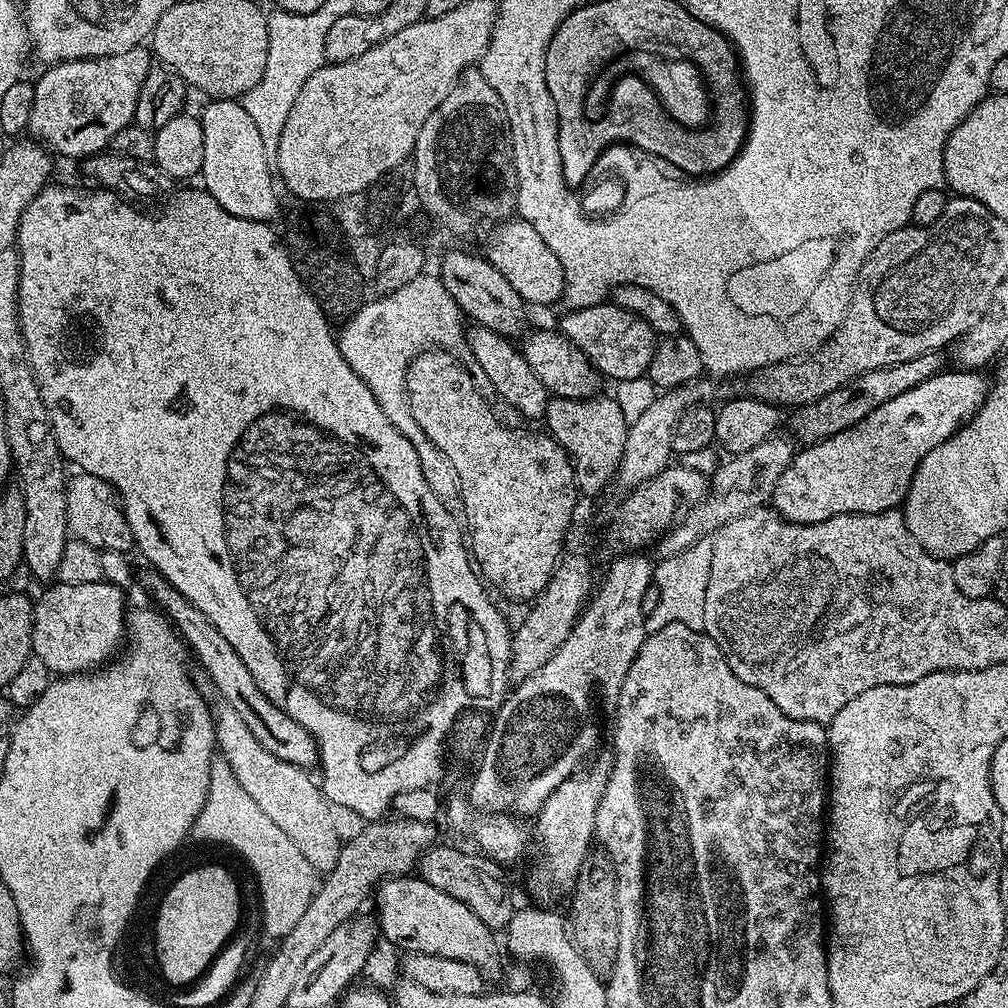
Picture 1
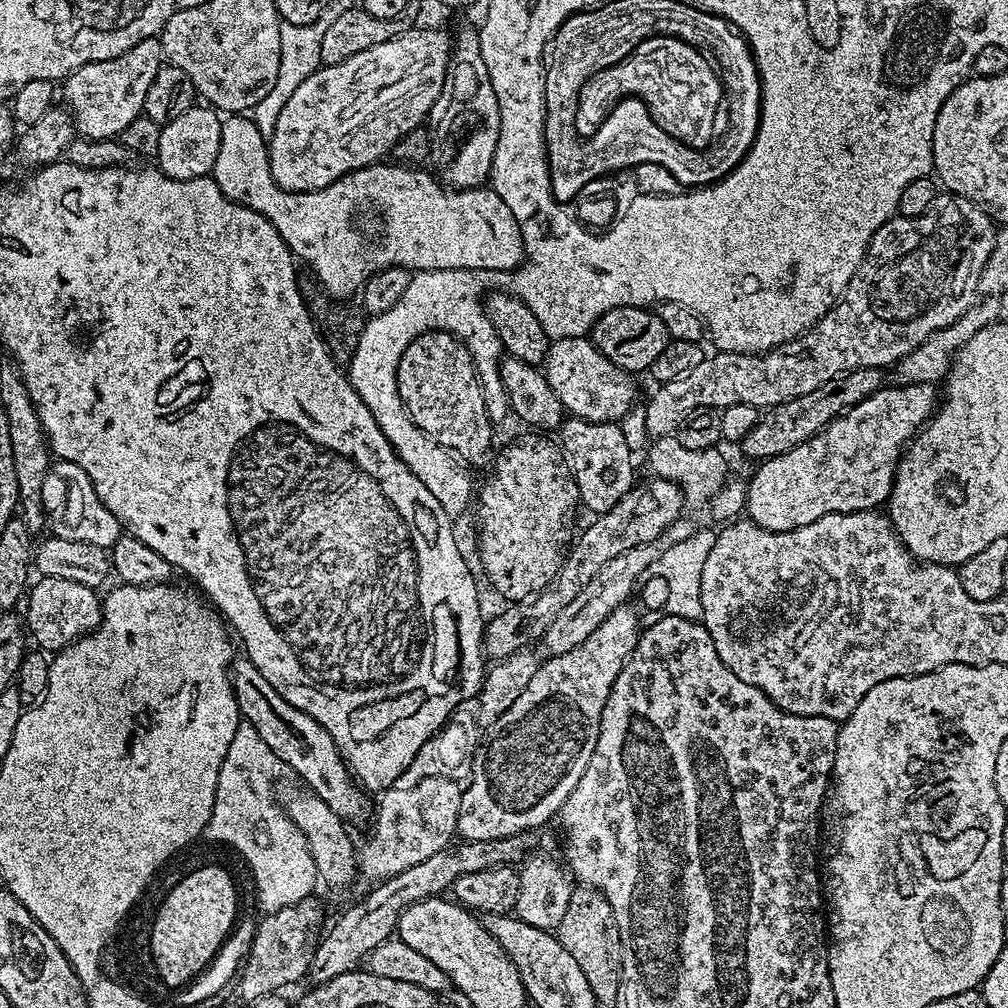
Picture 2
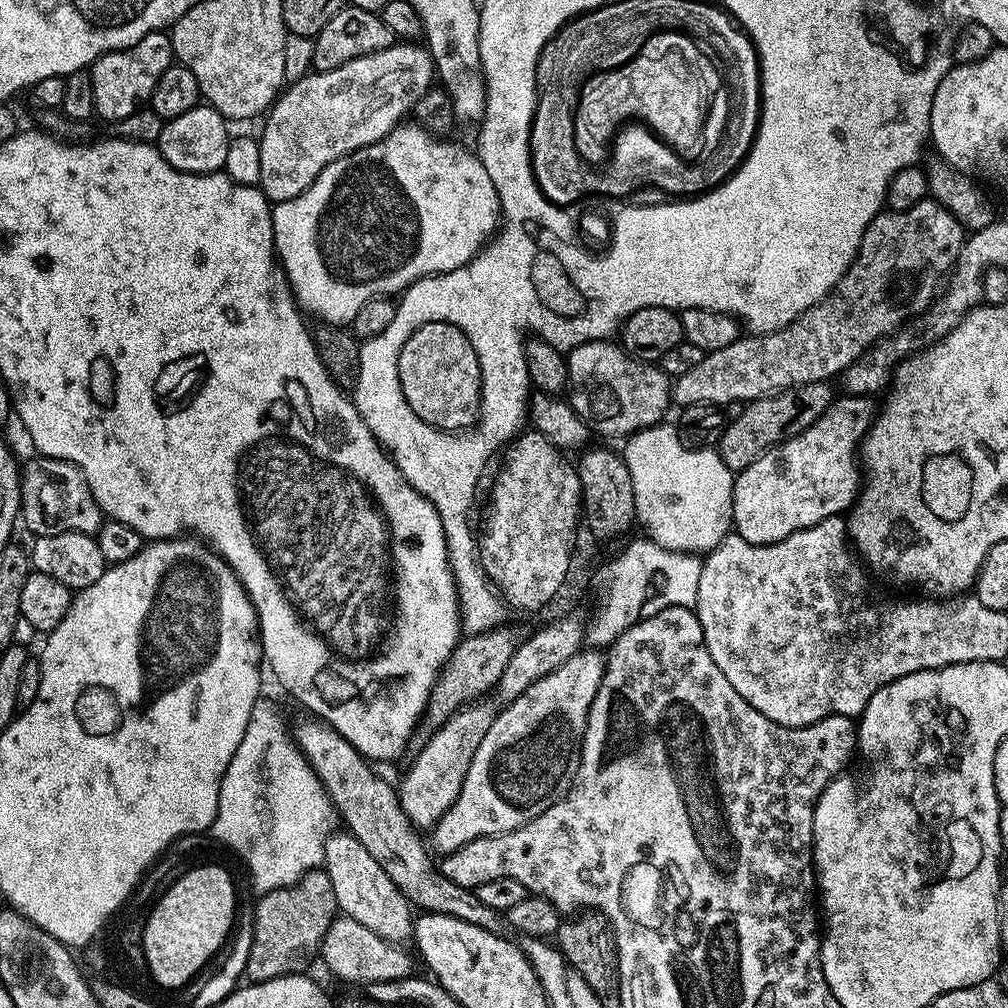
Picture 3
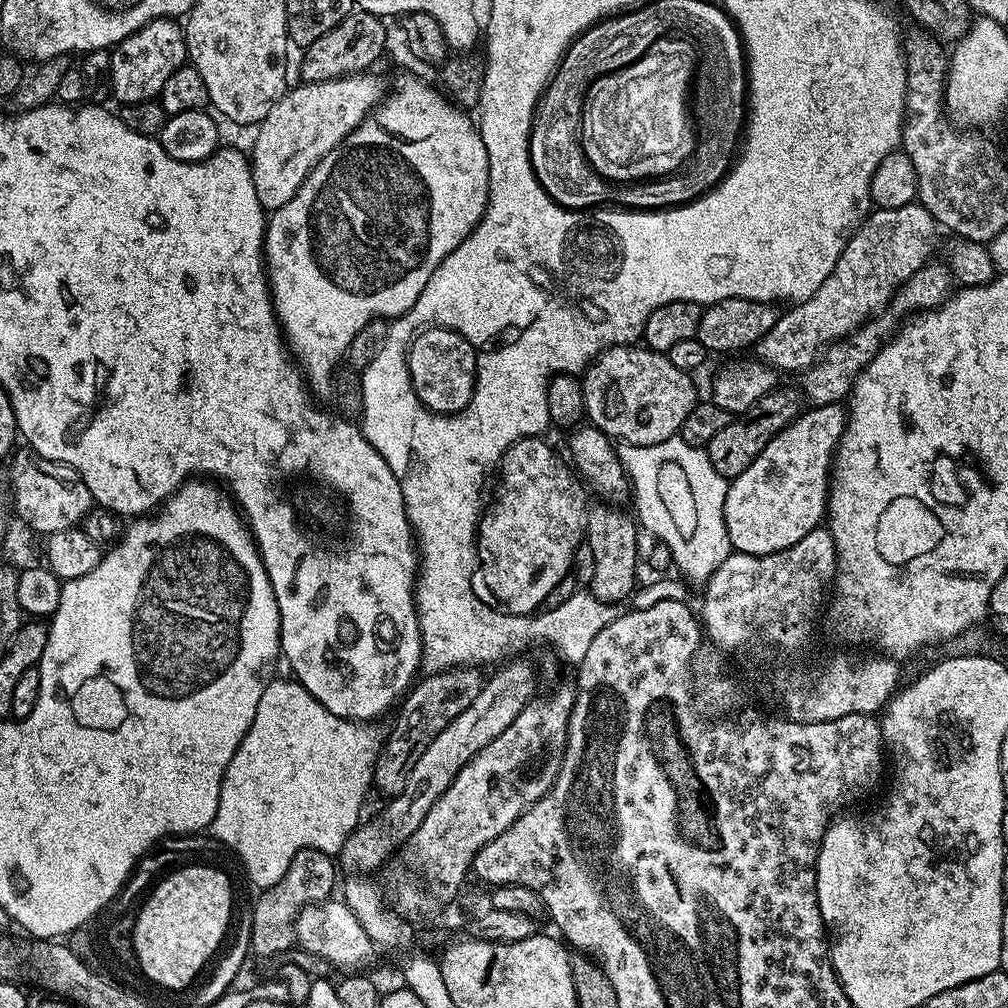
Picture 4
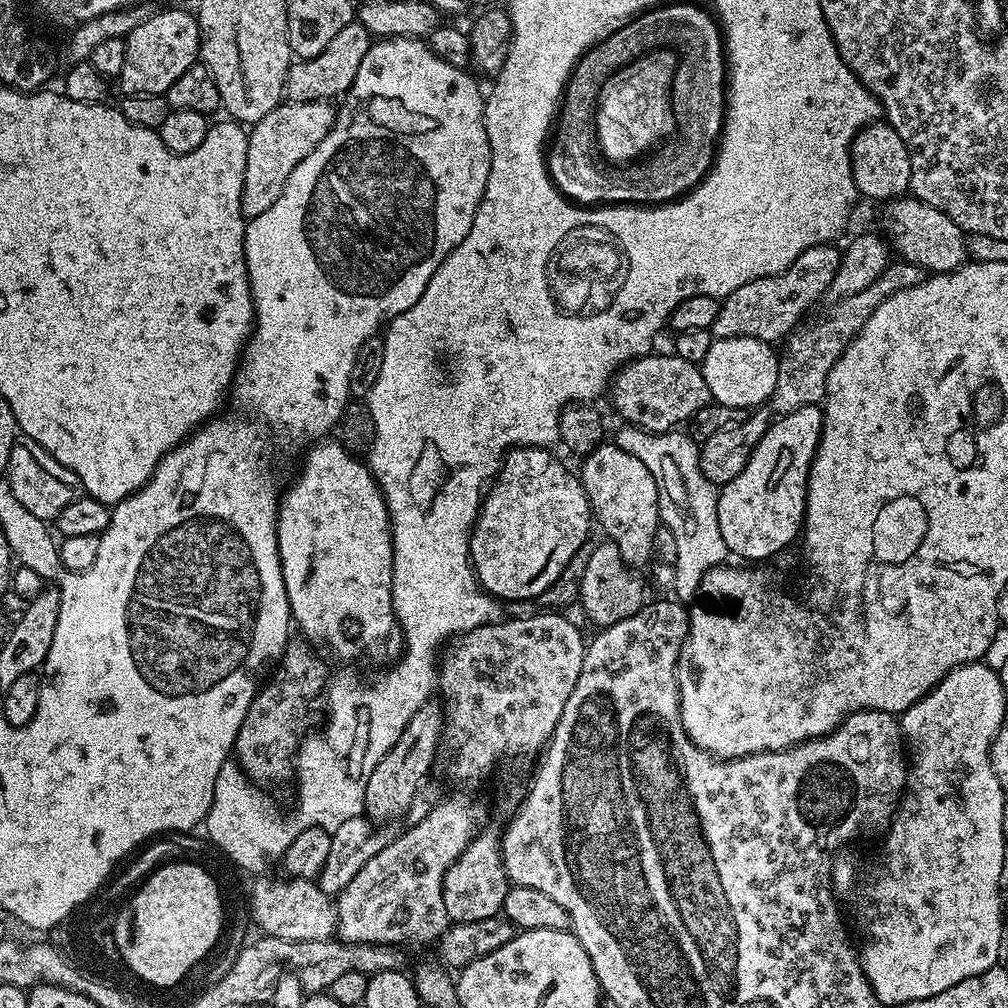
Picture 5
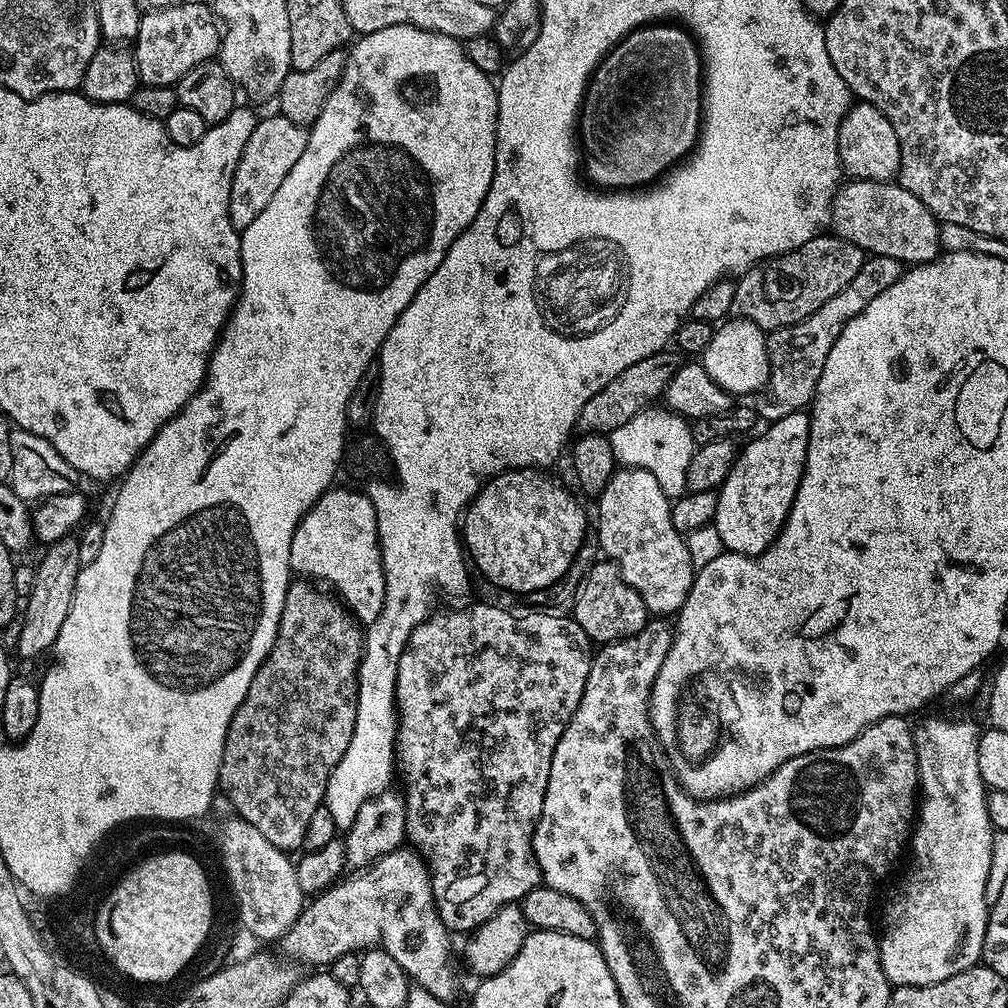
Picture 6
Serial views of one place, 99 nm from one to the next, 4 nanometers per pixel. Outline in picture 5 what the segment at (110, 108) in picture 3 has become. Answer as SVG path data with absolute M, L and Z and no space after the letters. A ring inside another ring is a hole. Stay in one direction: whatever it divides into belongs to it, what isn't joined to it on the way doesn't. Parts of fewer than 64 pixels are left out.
M168 8L165 12L156 10L141 25L134 27L134 30L124 40L124 45L126 46L126 62L122 62L122 74L118 77L121 93L124 96L162 96L168 93L170 86L174 86L174 82L178 82L178 78L182 78L182 74L186 74L186 70L190 70L192 64L197 63L200 55L200 27L195 15L191 11L187 12L184 8Z

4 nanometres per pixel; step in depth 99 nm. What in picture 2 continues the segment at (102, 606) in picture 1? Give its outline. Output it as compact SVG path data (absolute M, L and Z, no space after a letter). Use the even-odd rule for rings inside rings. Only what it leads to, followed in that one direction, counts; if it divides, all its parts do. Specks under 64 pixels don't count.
M40 576L37 581L37 584L35 581L26 592L26 605L28 604L26 628L31 639L33 636L45 653L55 654L67 644L75 644L81 636L96 631L100 625L102 611L102 600L97 589L82 586L82 582L70 582L67 578Z

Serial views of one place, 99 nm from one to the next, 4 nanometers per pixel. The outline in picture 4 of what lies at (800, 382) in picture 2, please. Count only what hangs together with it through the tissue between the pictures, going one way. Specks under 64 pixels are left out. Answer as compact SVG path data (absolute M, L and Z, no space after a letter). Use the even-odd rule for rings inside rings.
M918 202L907 204L898 210L876 208L861 224L860 229L853 232L850 242L846 242L846 250L842 250L838 262L834 262L834 270L830 270L826 282L822 282L822 286L814 290L809 300L793 303L789 312L784 310L779 313L774 326L754 345L755 359L780 374L805 372L810 365L816 363L828 345L849 336L855 328L873 319L891 305L892 297L900 291L904 283L933 259L932 243L936 240L936 232L938 233L938 225L935 218Z

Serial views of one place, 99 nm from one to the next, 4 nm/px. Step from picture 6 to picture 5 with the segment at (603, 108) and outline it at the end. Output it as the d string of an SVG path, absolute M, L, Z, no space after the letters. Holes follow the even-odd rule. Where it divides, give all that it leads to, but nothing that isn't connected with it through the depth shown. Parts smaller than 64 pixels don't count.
M668 4L649 8L647 12L641 12L639 16L633 16L628 23L623 24L617 32L612 32L604 41L597 44L595 48L586 50L582 54L582 58L574 66L574 70L570 74L570 78L564 87L564 94L558 109L558 115L554 121L554 127L550 133L550 143L546 148L546 159L548 162L548 173L553 182L556 183L556 188L567 196L569 200L580 206L668 206L672 201L679 200L682 196L687 196L693 188L697 188L703 182L708 171L712 168L712 162L716 158L716 150L720 133L724 130L724 109L726 107L726 52L722 47L722 32L718 27L717 21L703 7L695 8L692 4ZM657 48L666 48L676 53L678 59L676 61L676 73L672 79L672 119L674 121L674 135L671 138L665 139L663 143L655 149L654 154L648 154L639 162L629 162L623 166L617 166L598 155L598 145L596 143L596 102L600 98L600 91L604 85L604 81L612 75L617 68L625 68L627 64L632 64L647 52L651 52Z

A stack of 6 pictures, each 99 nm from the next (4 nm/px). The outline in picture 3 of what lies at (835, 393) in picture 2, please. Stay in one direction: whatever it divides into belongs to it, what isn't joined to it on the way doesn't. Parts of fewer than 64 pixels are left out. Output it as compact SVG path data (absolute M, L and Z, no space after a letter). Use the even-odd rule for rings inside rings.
M819 380L747 401L742 414L727 421L718 445L722 462L726 462L732 473L738 474L746 466L758 462L758 458L762 458L762 454L766 454L775 444L802 434L802 430L814 426L814 422L818 422L818 418L822 418L824 411L832 405L832 386L829 381Z

